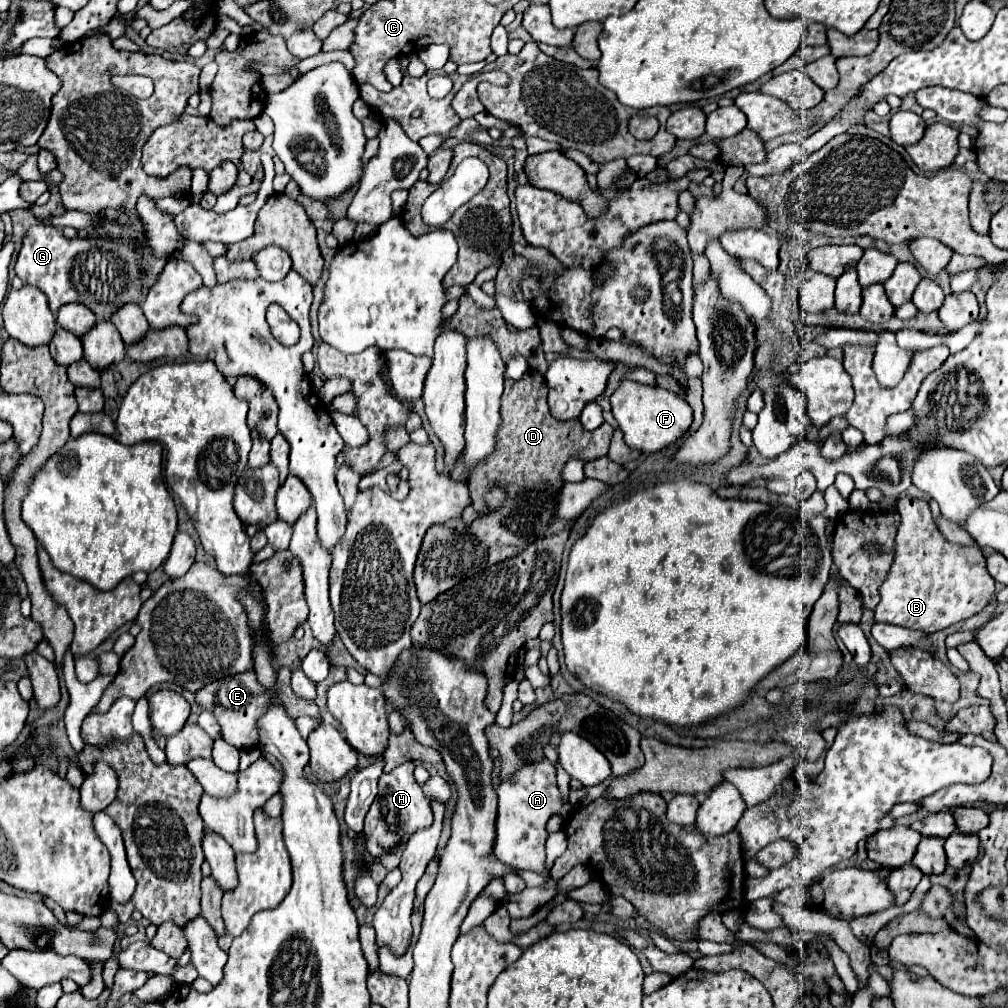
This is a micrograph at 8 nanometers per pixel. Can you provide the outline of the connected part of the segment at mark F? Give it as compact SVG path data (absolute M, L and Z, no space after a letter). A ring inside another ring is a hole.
M624 380L612 394L610 404L612 414L618 420L620 430L624 432L624 442L632 450L640 450L646 454L660 452L672 446L692 426L692 408L688 406L688 402L676 392L670 392L660 386L652 388L632 380Z

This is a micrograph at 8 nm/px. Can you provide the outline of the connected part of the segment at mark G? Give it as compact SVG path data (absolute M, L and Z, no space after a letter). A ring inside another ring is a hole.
M34 224L28 228L22 240L22 250L14 270L24 280L24 284L36 286L46 294L54 314L60 306L78 302L88 306L98 316L98 320L110 320L110 316L124 304L142 302L140 256L136 248L122 240L68 240L58 228Z

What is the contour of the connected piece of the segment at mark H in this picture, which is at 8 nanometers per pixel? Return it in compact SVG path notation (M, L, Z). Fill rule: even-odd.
M404 762L390 774L382 774L378 782L378 796L366 814L364 832L368 832L368 854L372 858L382 858L394 852L396 846L410 840L412 832L432 826L432 806L422 794L422 786L414 780L414 762Z

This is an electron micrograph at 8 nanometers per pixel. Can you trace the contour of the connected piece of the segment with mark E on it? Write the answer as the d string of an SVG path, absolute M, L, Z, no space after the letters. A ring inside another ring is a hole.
M252 670L244 672L244 674L234 674L234 676L226 676L222 680L216 680L204 688L200 688L196 692L196 702L206 708L212 710L214 716L220 722L222 728L222 738L236 746L238 750L242 748L252 748L258 744L258 730L256 730L256 720L268 710L268 700L270 696L266 694L266 690L258 684L256 674Z

